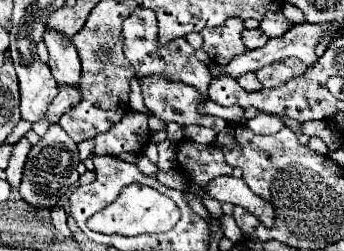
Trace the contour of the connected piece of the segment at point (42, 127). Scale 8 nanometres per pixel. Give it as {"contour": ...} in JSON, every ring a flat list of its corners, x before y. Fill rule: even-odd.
{"contour":[[61,84,61,86,59,86,59,94,57,94,55,100,51,102,45,118,37,120,37,122,33,124,33,130,35,130,39,136,43,136,43,134,49,130,51,124,57,124,59,118,61,118,65,112,69,112,73,106,77,106,79,102,81,102,81,90,79,90,77,86,65,86,65,84]]}

